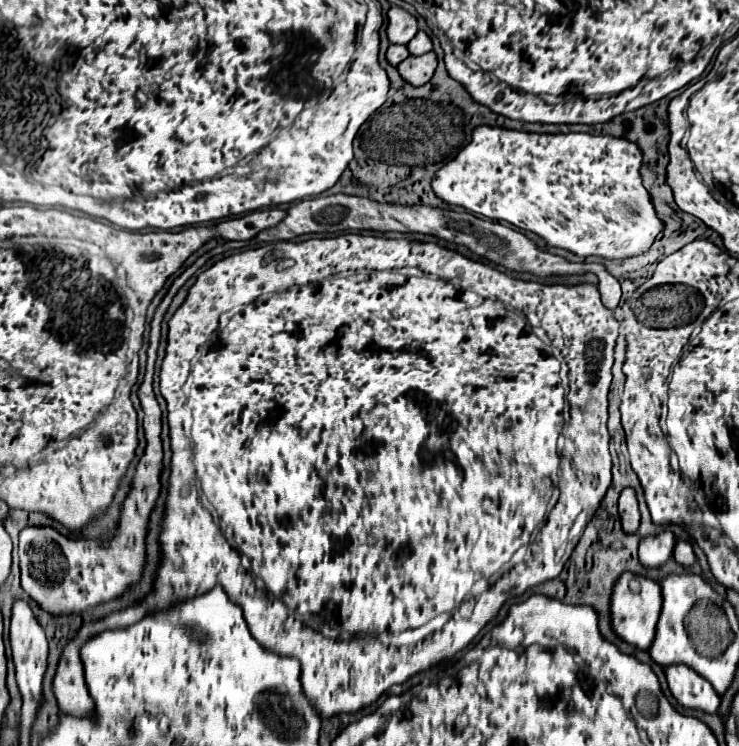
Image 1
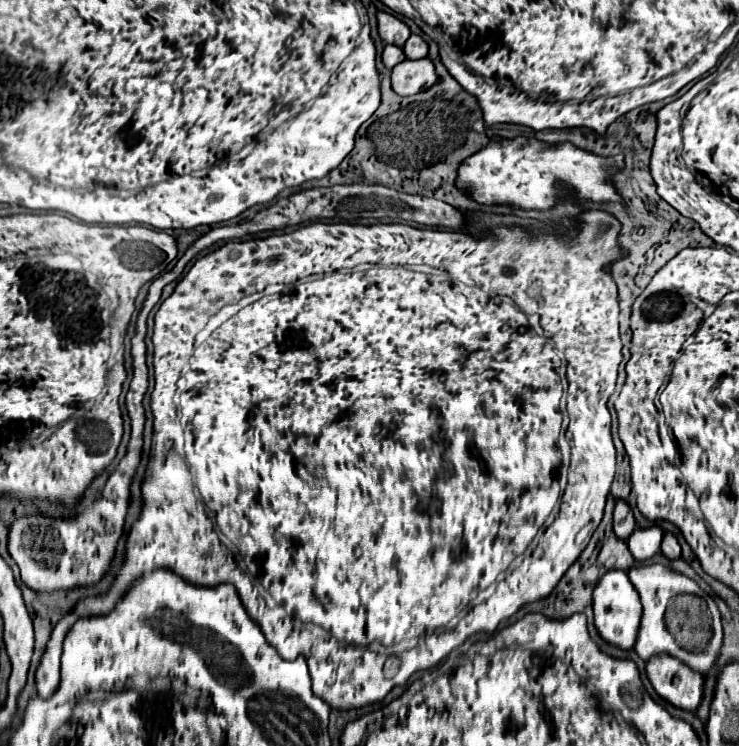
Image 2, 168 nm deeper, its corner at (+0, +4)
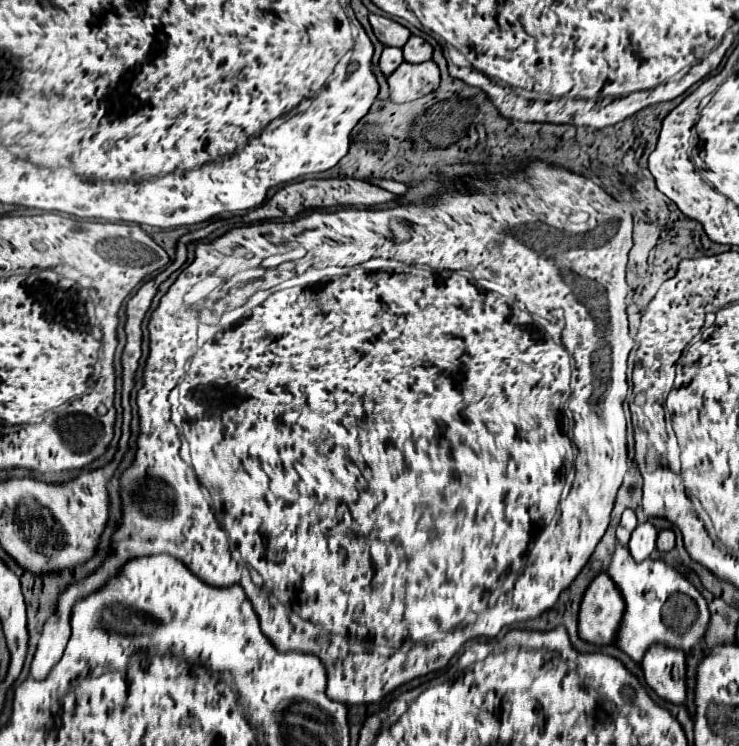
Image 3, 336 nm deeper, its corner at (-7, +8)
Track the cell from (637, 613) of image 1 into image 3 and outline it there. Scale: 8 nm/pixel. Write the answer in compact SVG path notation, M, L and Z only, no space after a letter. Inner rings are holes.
M599 573L587 587L579 611L581 639L597 645L617 641L623 621L623 595L615 589L615 581L607 573Z

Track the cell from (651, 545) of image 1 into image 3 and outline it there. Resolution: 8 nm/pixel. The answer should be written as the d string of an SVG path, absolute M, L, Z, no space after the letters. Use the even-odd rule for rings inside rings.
M649 523L637 525L631 535L631 541L629 541L629 551L631 551L633 559L635 561L647 559L655 551L655 541L657 541L657 529L653 525L649 525Z

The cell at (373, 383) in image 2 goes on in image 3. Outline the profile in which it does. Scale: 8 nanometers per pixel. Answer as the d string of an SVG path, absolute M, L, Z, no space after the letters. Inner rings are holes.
M541 161L529 163L523 173L511 177L491 175L489 181L469 179L465 183L467 187L453 185L447 193L421 205L399 205L389 211L341 209L335 213L313 213L305 219L307 229L301 229L301 219L289 223L256 222L240 225L239 229L231 229L219 239L200 242L196 246L194 261L181 271L177 281L161 297L161 303L149 321L151 355L143 373L145 385L137 393L141 435L137 439L137 457L123 473L121 529L113 535L113 555L93 575L69 585L61 593L57 611L45 623L31 663L31 675L35 679L47 677L47 673L51 673L59 663L69 641L73 605L119 575L123 565L135 557L133 541L155 541L161 543L161 547L175 547L175 557L209 585L229 587L241 583L259 615L261 631L271 639L271 643L279 651L305 651L317 655L327 671L327 697L345 705L381 701L395 687L445 667L467 639L477 635L495 637L505 625L535 619L557 603L559 593L579 575L595 545L607 531L613 503L623 475L627 473L625 415L621 403L627 395L627 357L633 349L625 313L625 265L627 253L633 245L633 217L627 205L607 195L591 179ZM363 257L371 259L364 265L359 263L351 267L351 261L363 261ZM465 269L471 271L473 277ZM515 297L519 301L515 301ZM555 311L563 311L562 319L555 319ZM597 315L603 315L603 321L599 321ZM558 322L563 328L563 344L555 343L545 329L547 325ZM191 353L194 353L192 357ZM185 363L186 374L183 376ZM269 381L275 381L279 387L271 389ZM475 391L481 397L475 397ZM531 429L533 433L529 433ZM523 441L531 443L523 445ZM191 467L195 473L191 473ZM151 478L160 483L167 481L167 485L175 489L175 513L171 513L171 517L147 517L147 513L142 511L137 488ZM565 489L569 491L564 497ZM203 494L206 503L203 503ZM216 503L217 511L212 506ZM251 569L259 573L263 585L251 581ZM509 573L517 573L513 589L505 591L495 607L489 607L487 597L491 589L503 585Z

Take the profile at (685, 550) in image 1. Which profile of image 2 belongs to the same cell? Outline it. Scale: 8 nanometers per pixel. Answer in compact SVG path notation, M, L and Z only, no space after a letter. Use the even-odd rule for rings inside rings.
M664 533L664 539L662 539L662 547L660 549L662 549L664 557L668 557L668 559L678 559L680 557L680 545L678 545L676 537L670 535L670 533Z

